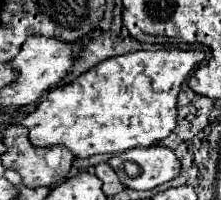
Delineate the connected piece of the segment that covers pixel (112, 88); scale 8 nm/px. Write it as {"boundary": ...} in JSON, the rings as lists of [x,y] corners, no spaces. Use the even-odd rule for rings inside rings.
{"boundary":[[[136,51],[130,55],[116,55],[114,59],[106,59],[94,69],[82,73],[72,83],[54,87],[46,93],[46,99],[36,105],[36,109],[26,115],[20,125],[28,129],[28,139],[34,147],[52,147],[64,145],[76,157],[86,159],[98,153],[122,153],[132,147],[150,147],[162,141],[176,127],[176,97],[182,81],[188,73],[202,61],[200,51]]]}

